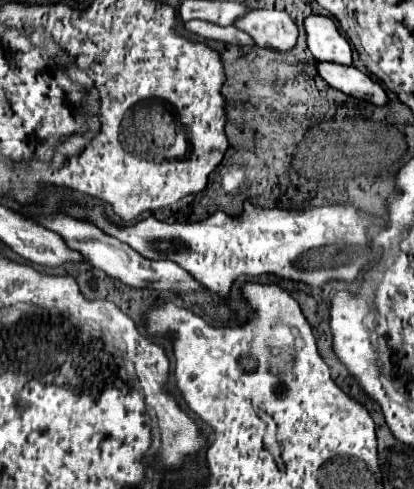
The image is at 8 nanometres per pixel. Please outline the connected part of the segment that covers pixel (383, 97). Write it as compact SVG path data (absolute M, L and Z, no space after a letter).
M317 62L319 76L331 84L333 88L357 98L371 102L375 106L385 106L389 104L389 98L383 90L381 84L371 80L367 74L359 72L355 66L341 66L341 64L331 64L331 62Z

